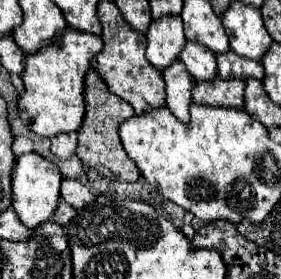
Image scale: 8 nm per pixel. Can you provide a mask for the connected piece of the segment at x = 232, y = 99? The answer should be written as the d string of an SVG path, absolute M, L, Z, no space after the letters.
M208 81L198 83L192 89L194 101L200 105L210 107L228 107L228 109L242 109L244 107L244 81Z

